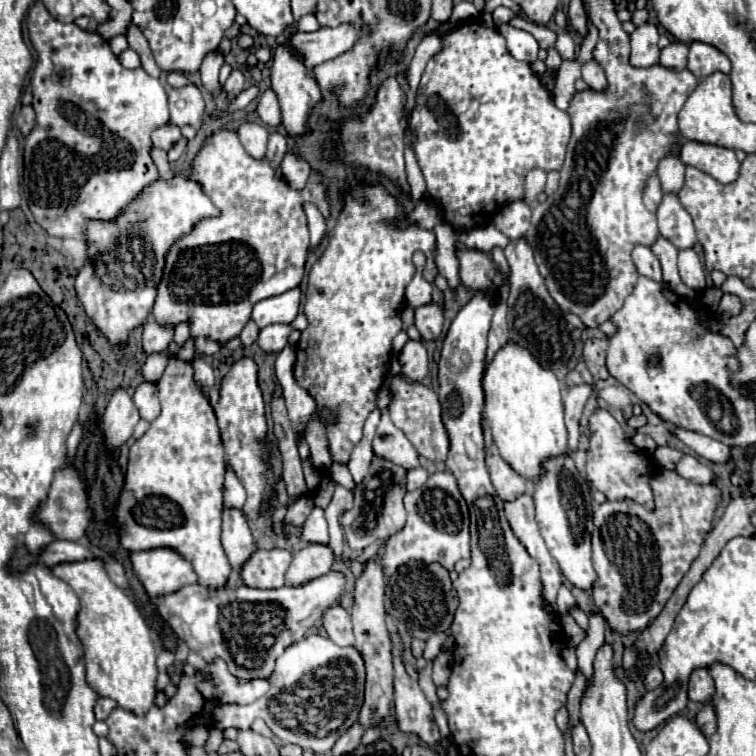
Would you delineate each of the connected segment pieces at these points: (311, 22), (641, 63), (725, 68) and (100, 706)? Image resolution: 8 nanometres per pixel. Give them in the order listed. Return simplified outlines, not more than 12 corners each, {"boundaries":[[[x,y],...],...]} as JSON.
{"boundaries":[[[306,14],[296,26],[300,32],[316,32],[320,28],[314,14]],[[652,22],[630,34],[630,64],[658,64],[658,28]],[[704,42],[690,44],[688,70],[706,78],[730,72],[730,60]],[[100,698],[94,708],[98,720],[106,720],[118,704],[112,698]]]}

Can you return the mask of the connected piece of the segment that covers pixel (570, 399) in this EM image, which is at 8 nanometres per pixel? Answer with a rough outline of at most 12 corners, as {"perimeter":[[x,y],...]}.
{"perimeter":[[592,384],[572,386],[564,396],[568,446],[576,448],[582,416]]}

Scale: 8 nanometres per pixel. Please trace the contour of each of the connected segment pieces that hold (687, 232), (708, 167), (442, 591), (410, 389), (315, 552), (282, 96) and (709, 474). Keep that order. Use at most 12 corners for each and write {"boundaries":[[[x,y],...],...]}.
{"boundaries":[[[676,194],[658,208],[660,234],[678,250],[694,248],[696,230]],[[686,140],[680,160],[722,184],[738,178],[734,150]],[[408,562],[388,610],[408,630],[446,632],[458,608],[448,570]],[[392,374],[390,418],[420,456],[446,460],[438,394]],[[310,544],[286,570],[302,586],[332,568],[332,548]],[[282,42],[274,52],[272,90],[288,136],[304,136],[322,92]],[[684,456],[676,472],[694,484],[712,484],[716,474],[694,456]]]}

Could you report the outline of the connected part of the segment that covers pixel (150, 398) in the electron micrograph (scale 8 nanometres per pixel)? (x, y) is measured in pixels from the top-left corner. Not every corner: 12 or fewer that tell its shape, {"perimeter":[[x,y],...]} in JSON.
{"perimeter":[[142,382],[134,404],[140,418],[152,422],[160,414],[156,384]]}

